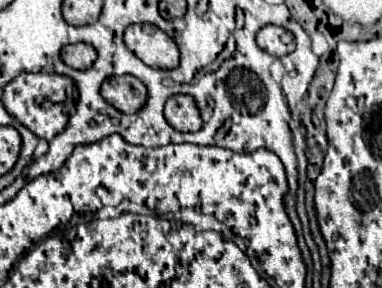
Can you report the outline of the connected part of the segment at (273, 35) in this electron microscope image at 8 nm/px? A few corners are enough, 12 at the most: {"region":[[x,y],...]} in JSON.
{"region":[[263,26],[257,44],[271,56],[281,58],[295,50],[295,42],[283,42],[287,30]]}

